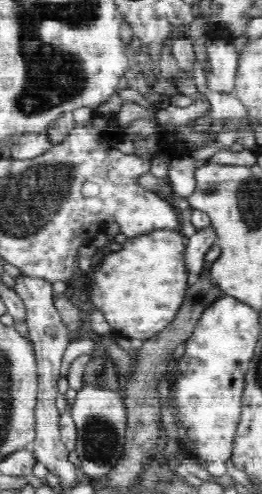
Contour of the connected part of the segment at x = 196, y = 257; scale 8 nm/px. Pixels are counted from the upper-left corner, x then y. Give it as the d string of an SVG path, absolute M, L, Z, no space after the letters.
M213 226L196 230L189 238L184 255L186 259L186 268L189 272L189 282L198 278L203 271L206 271L205 269L208 268L208 264L204 260L205 254L209 251L213 243L217 241L217 234L215 234Z

